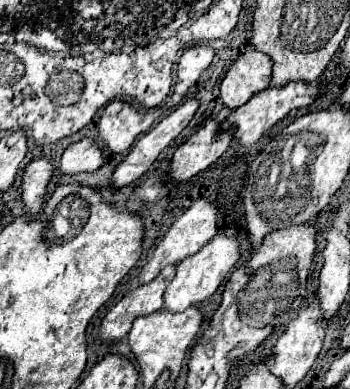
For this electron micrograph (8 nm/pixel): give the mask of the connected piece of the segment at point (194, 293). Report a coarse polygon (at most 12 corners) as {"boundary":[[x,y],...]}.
{"boundary":[[214,236],[178,264],[164,308],[208,300],[238,262],[238,240]]}

